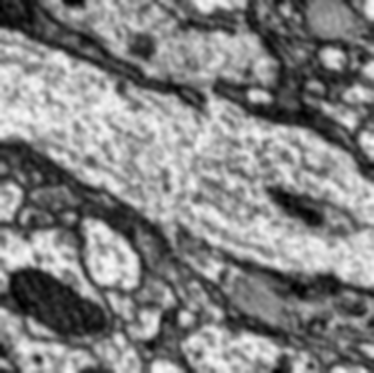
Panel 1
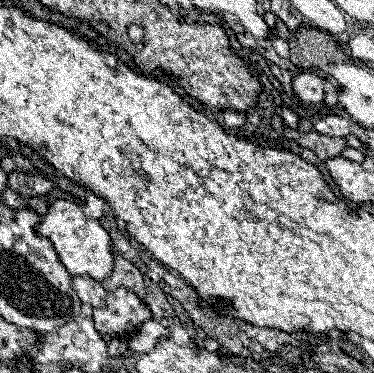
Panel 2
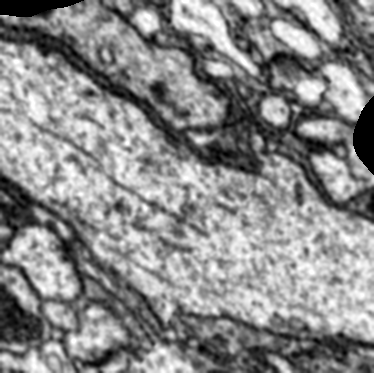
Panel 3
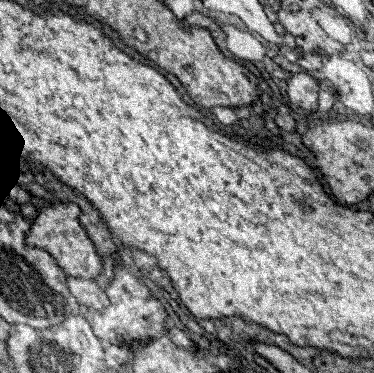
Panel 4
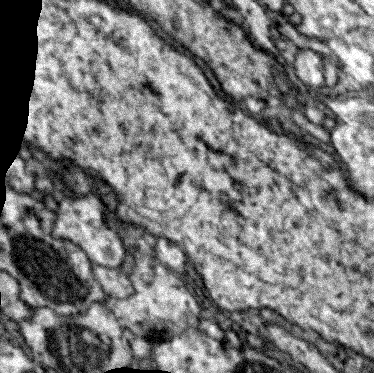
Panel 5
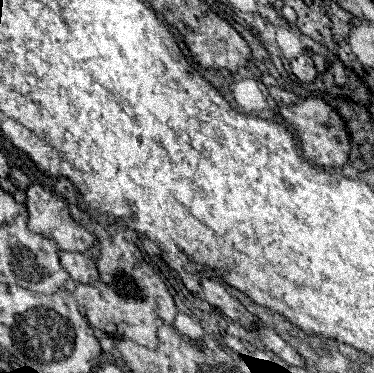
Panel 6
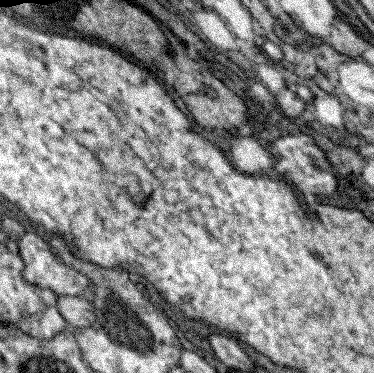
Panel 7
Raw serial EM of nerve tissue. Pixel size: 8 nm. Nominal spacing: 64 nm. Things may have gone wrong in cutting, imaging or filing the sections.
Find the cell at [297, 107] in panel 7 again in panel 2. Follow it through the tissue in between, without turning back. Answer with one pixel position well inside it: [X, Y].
[309, 88]

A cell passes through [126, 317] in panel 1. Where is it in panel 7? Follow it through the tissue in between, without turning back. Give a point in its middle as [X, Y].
[76, 311]

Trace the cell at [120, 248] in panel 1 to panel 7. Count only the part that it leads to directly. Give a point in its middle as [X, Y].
[41, 269]

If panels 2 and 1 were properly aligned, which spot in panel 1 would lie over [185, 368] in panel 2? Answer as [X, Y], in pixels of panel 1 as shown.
[226, 348]

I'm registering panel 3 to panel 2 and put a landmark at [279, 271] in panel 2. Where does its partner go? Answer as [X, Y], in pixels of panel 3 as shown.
[266, 269]

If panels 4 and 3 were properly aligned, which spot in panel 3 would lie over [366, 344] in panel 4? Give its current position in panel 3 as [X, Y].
[353, 342]

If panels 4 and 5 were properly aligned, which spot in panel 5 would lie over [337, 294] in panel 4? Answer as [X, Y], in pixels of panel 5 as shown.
[364, 288]

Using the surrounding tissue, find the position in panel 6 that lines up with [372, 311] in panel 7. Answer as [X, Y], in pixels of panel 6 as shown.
[358, 261]

